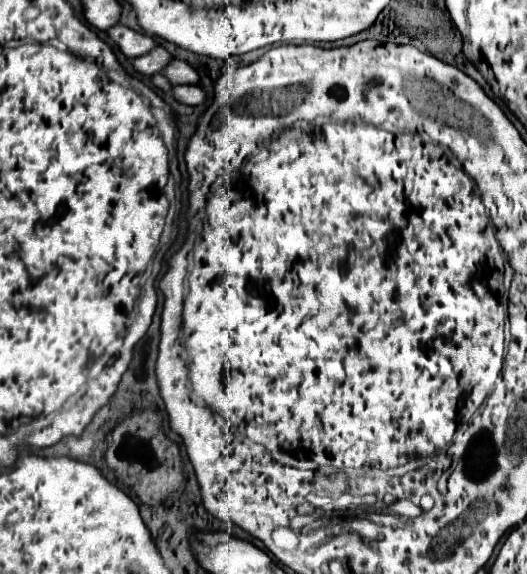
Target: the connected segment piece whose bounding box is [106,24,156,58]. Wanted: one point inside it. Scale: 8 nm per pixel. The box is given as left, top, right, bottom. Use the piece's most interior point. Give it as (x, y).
(131, 43)

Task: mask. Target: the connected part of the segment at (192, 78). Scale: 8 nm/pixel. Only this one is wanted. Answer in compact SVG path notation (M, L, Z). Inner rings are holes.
M170 60L168 68L162 70L162 74L172 82L172 84L196 84L198 82L198 74L192 66L188 66L182 60Z

